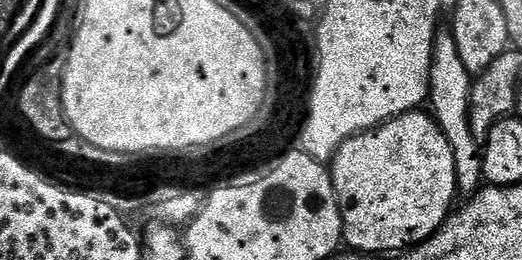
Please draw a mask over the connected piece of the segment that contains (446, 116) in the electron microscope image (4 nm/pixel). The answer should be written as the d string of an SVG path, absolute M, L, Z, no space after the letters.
M444 28L437 29L430 64L428 102L432 117L442 128L446 140L450 140L450 152L454 152L456 189L464 196L475 194L484 182L482 144L474 140L474 132L470 132L470 116L468 115L473 81L474 75L468 71L466 64L462 64L462 56L458 56L458 44L454 44L451 33Z

